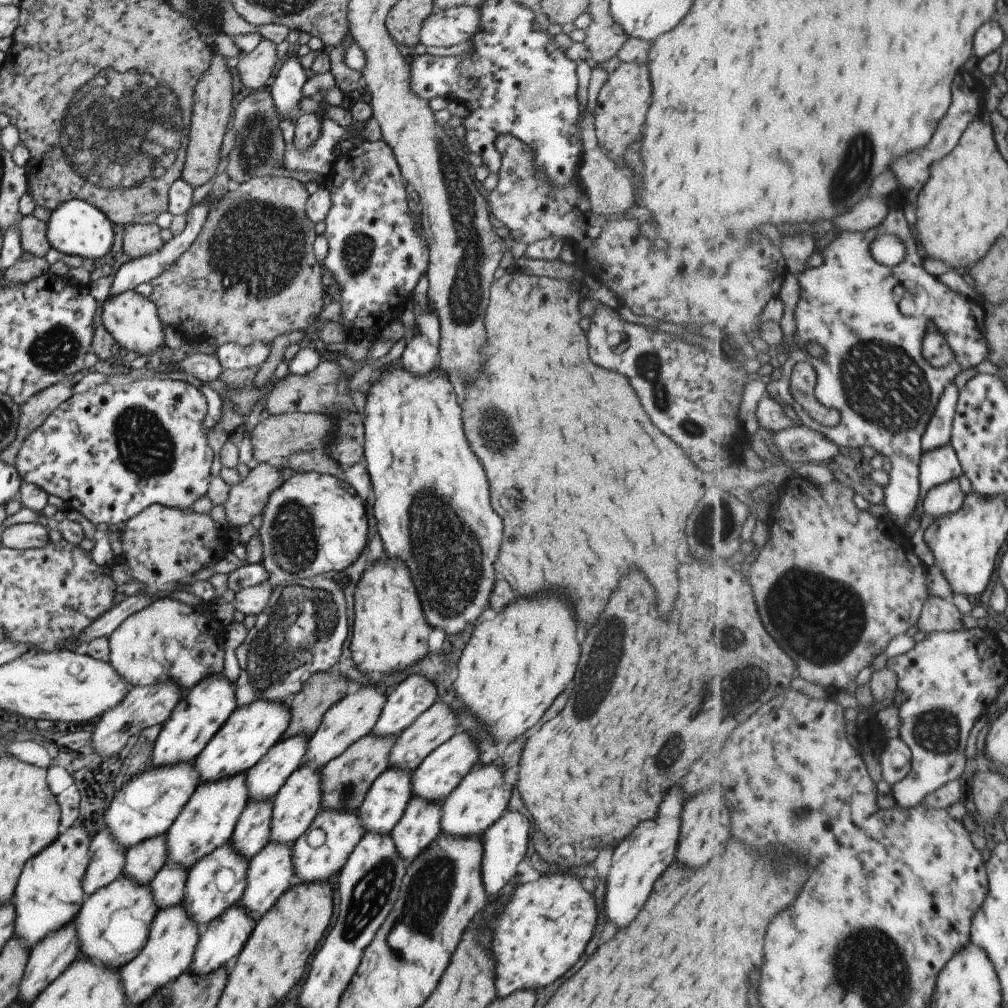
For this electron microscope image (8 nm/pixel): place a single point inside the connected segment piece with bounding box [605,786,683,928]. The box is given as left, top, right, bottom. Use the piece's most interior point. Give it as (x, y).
(638, 860)

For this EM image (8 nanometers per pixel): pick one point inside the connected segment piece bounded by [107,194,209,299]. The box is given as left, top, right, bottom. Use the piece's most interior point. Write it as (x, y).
(129, 273)

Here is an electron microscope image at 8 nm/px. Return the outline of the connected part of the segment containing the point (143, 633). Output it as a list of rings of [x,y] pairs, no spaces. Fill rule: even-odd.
[[[161,597],[135,611],[111,631],[108,660],[118,675],[130,686],[147,686],[161,681],[175,681],[182,692],[198,680],[221,673],[223,668],[224,627],[211,614],[209,604],[191,606],[169,597]]]

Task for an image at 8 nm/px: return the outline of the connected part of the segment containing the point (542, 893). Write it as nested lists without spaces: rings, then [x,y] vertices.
[[[543,874],[535,882],[516,888],[497,920],[487,920],[487,926],[493,928],[491,952],[497,960],[499,998],[519,988],[543,988],[561,978],[583,954],[597,916],[593,896],[583,890],[577,876]]]

